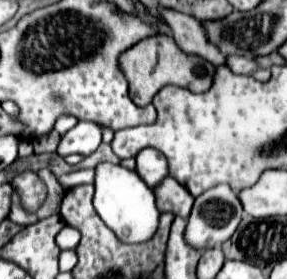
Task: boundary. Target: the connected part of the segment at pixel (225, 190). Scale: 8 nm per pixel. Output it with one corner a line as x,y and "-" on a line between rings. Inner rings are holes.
217,185
195,199
195,205
193,205
193,211
187,219
187,227
185,227
183,237
187,239
187,243
191,243
191,247
195,247
199,251
219,247
221,243
231,239
231,235
235,233
235,229
241,221
241,215
243,215
243,207
237,199
237,193
229,185

